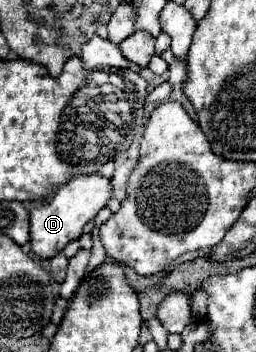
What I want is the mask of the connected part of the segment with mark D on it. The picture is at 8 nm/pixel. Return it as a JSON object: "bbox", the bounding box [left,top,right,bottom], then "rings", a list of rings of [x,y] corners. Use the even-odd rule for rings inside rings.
{"bbox":[31,174,113,260],"rings":[[[89,174],[89,176],[73,176],[63,188],[57,188],[43,204],[33,204],[31,214],[31,250],[43,260],[49,260],[63,252],[63,248],[83,234],[83,228],[89,220],[97,216],[97,212],[107,204],[113,196],[113,188],[107,178]]]}

